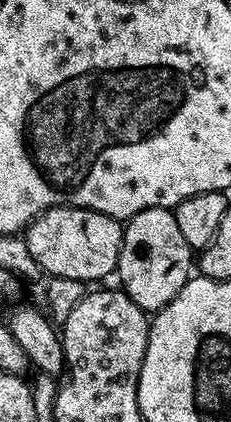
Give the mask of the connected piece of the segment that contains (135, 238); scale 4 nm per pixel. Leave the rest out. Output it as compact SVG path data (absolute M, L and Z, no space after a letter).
M171 209L140 210L140 214L125 221L116 276L122 279L121 291L126 292L128 298L132 298L132 302L136 302L136 306L148 314L158 312L172 302L176 294L180 294L180 290L192 278L192 249L176 227L176 218Z

